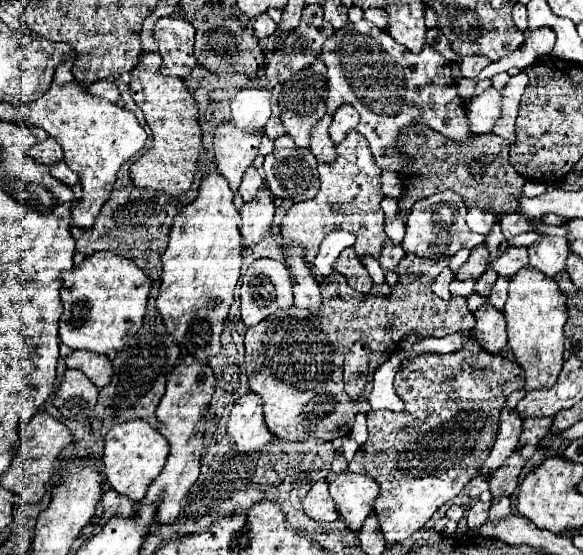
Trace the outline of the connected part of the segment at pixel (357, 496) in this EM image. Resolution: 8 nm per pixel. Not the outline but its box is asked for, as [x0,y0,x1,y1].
[330,472,378,532]

